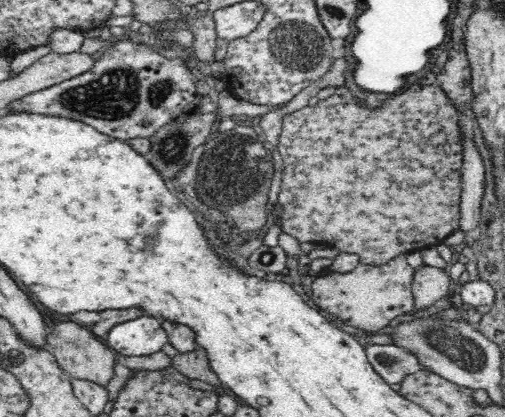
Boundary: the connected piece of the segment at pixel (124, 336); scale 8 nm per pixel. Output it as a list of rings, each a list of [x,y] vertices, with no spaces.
[[[139,317],[112,329],[106,343],[123,355],[149,355],[159,352],[168,342],[168,333],[155,317]]]

